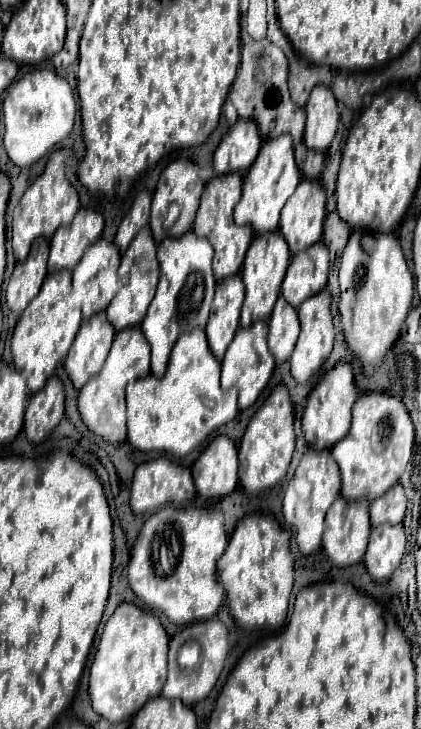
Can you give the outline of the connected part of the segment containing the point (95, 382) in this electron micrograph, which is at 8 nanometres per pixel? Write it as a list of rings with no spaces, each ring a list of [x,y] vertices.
[[[140,327],[136,329],[124,329],[124,333],[116,333],[116,341],[108,353],[108,359],[104,363],[104,369],[96,375],[96,377],[90,377],[88,383],[80,389],[80,395],[78,395],[78,411],[80,411],[80,417],[84,421],[84,425],[94,431],[96,435],[100,435],[104,441],[112,441],[112,443],[120,443],[120,441],[126,441],[126,403],[124,403],[124,387],[128,381],[132,379],[140,379],[144,375],[150,373],[150,345],[148,341],[144,339]]]

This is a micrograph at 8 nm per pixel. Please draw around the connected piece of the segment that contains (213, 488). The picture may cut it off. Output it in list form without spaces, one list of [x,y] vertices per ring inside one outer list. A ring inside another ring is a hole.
[[[218,435],[192,465],[198,495],[218,499],[232,493],[238,485],[238,453],[230,437]]]

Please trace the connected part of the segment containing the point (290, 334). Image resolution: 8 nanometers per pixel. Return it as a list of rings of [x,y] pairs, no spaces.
[[[282,295],[278,297],[278,301],[274,305],[268,327],[270,327],[268,347],[270,347],[272,355],[276,357],[276,363],[280,365],[290,359],[294,343],[300,333],[296,309],[292,309],[292,305],[288,305],[288,301],[284,301]]]

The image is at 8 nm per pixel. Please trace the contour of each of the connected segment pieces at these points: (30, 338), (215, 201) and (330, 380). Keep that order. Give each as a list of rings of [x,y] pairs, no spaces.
[[[48,273],[40,293],[28,303],[20,315],[12,335],[12,357],[14,367],[22,369],[28,381],[28,391],[36,393],[44,387],[46,379],[54,373],[58,361],[62,361],[80,329],[80,299],[72,293],[70,273]]]
[[[228,173],[228,177],[212,177],[204,187],[204,197],[200,199],[200,209],[198,209],[196,221],[194,221],[194,233],[198,237],[206,237],[210,241],[210,245],[214,247],[212,267],[214,267],[216,279],[228,277],[228,275],[234,275],[240,271],[246,249],[254,235],[250,225],[238,227],[234,223],[232,213],[234,213],[236,203],[240,201],[240,197],[242,197],[242,177],[240,177],[240,173]]]
[[[338,363],[334,369],[324,373],[318,385],[310,391],[308,403],[302,415],[302,431],[310,447],[314,447],[316,451],[330,449],[336,441],[344,437],[344,433],[348,433],[350,419],[352,419],[350,411],[356,397],[358,397],[358,389],[354,383],[354,373],[350,363]]]

